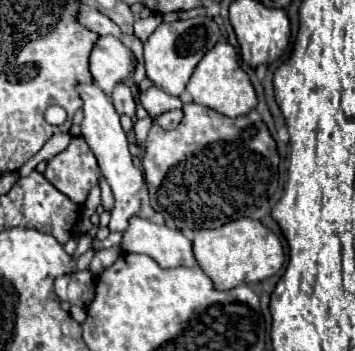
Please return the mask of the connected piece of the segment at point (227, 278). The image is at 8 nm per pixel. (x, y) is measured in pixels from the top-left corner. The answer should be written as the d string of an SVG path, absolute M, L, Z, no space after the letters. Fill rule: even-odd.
M242 217L218 229L200 229L192 241L194 257L202 271L212 279L214 289L228 291L244 283L258 283L276 275L284 265L284 249L280 239L260 221Z

